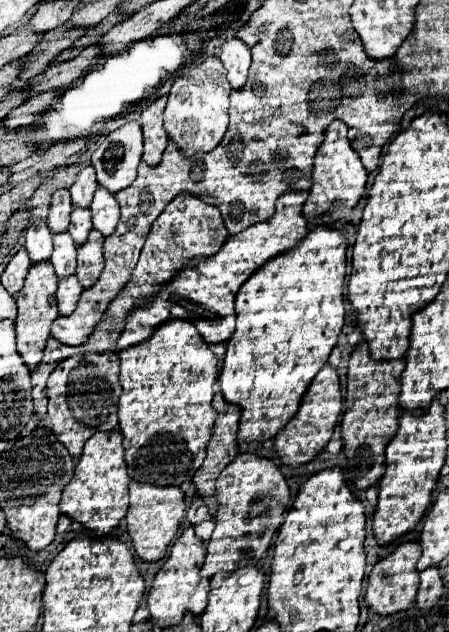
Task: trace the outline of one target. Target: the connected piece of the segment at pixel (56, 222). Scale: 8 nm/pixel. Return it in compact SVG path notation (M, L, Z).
M56 189L52 193L52 203L48 211L48 227L52 233L60 233L68 229L70 223L70 211L72 211L72 201L70 201L70 191L68 189Z

